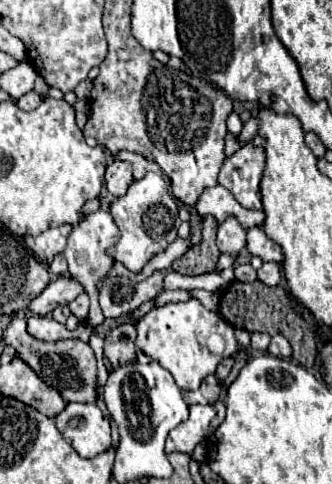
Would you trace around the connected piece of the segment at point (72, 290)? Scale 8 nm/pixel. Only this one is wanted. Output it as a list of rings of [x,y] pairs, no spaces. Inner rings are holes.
[[[63,274],[63,276],[59,276],[55,282],[47,284],[47,288],[45,288],[35,300],[31,300],[29,310],[31,310],[31,314],[45,316],[45,314],[49,314],[53,308],[59,308],[59,306],[63,308],[63,306],[67,306],[69,302],[73,302],[79,294],[83,294],[83,290],[85,290],[85,288],[81,286],[81,282],[77,282],[75,278]]]

